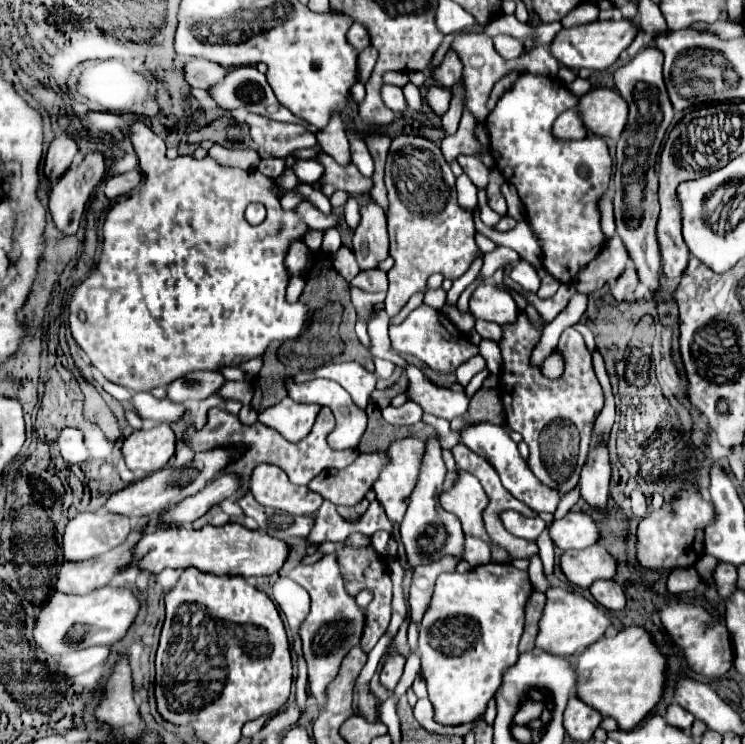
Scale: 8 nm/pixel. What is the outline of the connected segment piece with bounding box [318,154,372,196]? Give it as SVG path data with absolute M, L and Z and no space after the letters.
M320 154L318 160L324 164L326 172L320 180L320 184L324 186L324 194L332 196L334 190L338 188L344 188L348 192L352 190L372 190L372 178L366 178L358 172L358 168L354 168L354 164L342 168L340 164L334 162L332 156L326 156L326 154Z

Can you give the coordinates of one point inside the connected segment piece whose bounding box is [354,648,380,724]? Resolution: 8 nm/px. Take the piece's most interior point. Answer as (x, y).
(366, 704)

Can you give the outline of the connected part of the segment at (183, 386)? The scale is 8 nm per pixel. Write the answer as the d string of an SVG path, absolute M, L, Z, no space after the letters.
M190 372L178 380L174 380L168 386L168 398L172 402L182 402L182 404L196 404L212 394L218 396L218 390L226 384L226 378L220 372Z

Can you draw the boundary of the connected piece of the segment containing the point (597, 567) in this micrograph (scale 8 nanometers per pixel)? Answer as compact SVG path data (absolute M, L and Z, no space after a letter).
M600 544L586 550L566 550L560 564L566 578L580 588L588 588L598 578L614 578L618 570L616 558Z

